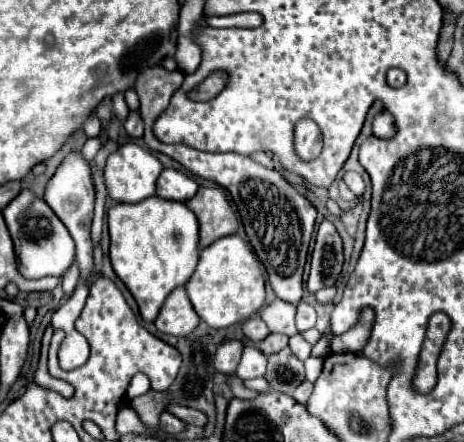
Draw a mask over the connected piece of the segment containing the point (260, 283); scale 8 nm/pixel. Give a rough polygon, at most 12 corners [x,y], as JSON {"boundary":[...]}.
{"boundary":[[239,235],[203,249],[185,289],[215,329],[263,307],[263,265]]}

